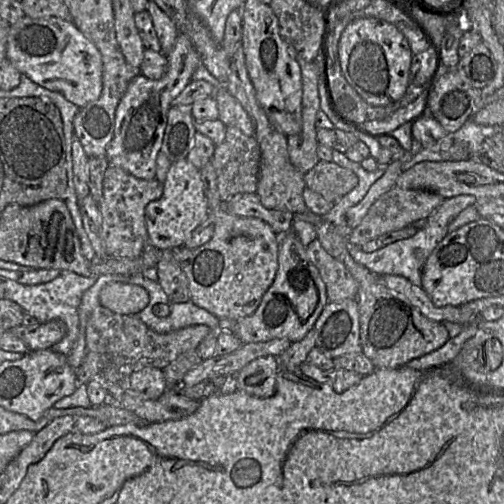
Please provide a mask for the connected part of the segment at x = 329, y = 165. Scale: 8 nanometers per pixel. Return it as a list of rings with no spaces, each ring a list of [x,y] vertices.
[[[319,161],[303,175],[306,187],[330,202],[339,201],[357,186],[358,178],[335,162]]]

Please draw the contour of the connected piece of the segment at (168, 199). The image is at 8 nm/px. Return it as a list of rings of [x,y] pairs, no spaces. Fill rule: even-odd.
[[[185,159],[173,162],[163,182],[164,190],[159,199],[149,202],[145,208],[145,222],[149,236],[149,244],[161,250],[183,247],[193,231],[200,226],[209,215],[207,198],[201,179],[201,171]]]

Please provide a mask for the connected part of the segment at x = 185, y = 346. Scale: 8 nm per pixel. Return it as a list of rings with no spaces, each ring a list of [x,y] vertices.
[[[100,305],[95,309],[86,326],[86,355],[82,364],[75,370],[78,385],[97,382],[104,387],[114,399],[120,399],[130,388],[133,372],[144,367],[164,369],[181,354],[195,350],[200,342],[212,330],[206,325],[192,325],[169,333],[157,333],[150,329],[137,314],[117,314]]]

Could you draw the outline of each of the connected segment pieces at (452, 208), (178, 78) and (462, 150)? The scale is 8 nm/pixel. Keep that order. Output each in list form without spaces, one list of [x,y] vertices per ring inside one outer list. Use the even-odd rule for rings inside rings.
[[[461,194],[445,199],[426,218],[426,224],[414,236],[396,241],[374,252],[365,252],[357,247],[352,247],[350,249],[351,256],[357,263],[365,266],[375,274],[400,275],[410,280],[413,284],[421,286],[423,267],[436,246],[449,233],[447,230],[449,222],[469,205],[475,205],[476,201],[477,198],[469,194]]]
[[[182,33],[178,34],[166,58],[166,69],[160,79],[151,80],[140,74],[129,83],[117,106],[113,138],[105,153],[110,165],[120,167],[143,180],[152,180],[156,177],[157,157],[163,142],[168,112],[174,106],[174,100],[193,81],[194,70],[200,64],[204,66],[191,40]]]
[[[472,118],[455,132],[448,132],[431,147],[420,150],[401,166],[404,172],[423,161],[464,161],[477,159],[483,141],[498,132],[499,126],[485,126],[475,123]]]

